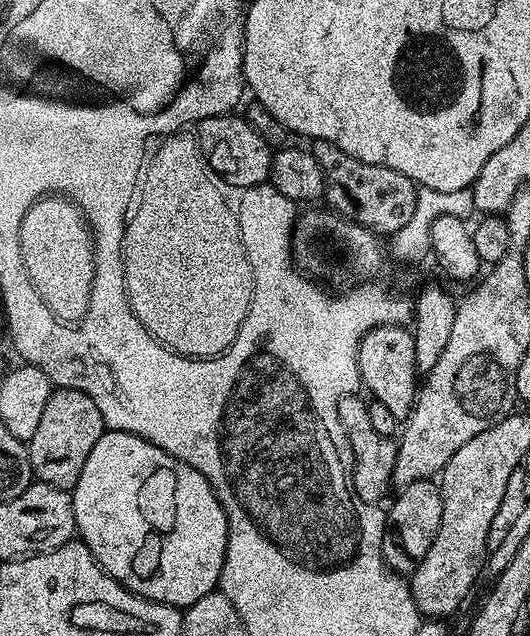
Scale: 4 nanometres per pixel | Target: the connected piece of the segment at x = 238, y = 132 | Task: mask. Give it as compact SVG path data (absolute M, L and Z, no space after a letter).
M223 115L204 119L197 122L196 136L200 151L210 166L210 172L227 186L239 185L242 191L249 191L253 185L264 185L269 182L274 158L272 146L260 139L260 135L251 127L245 116Z

